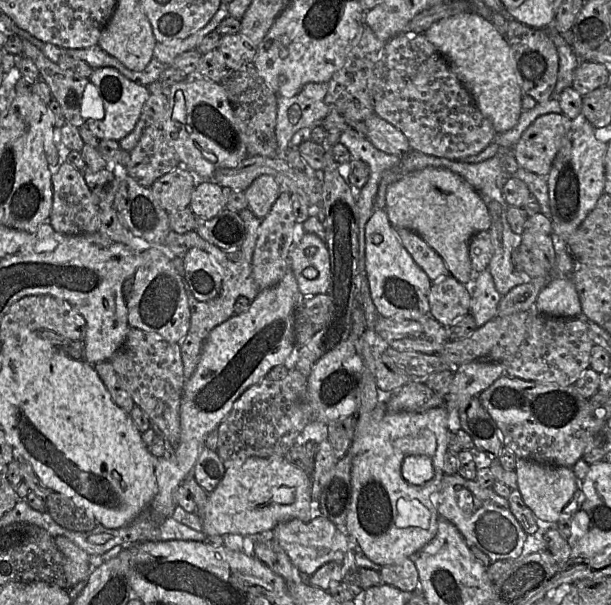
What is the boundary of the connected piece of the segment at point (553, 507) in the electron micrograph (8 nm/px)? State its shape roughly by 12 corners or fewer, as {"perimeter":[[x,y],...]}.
{"perimeter":[[517,458],[517,489],[557,522],[577,489],[573,469]]}

